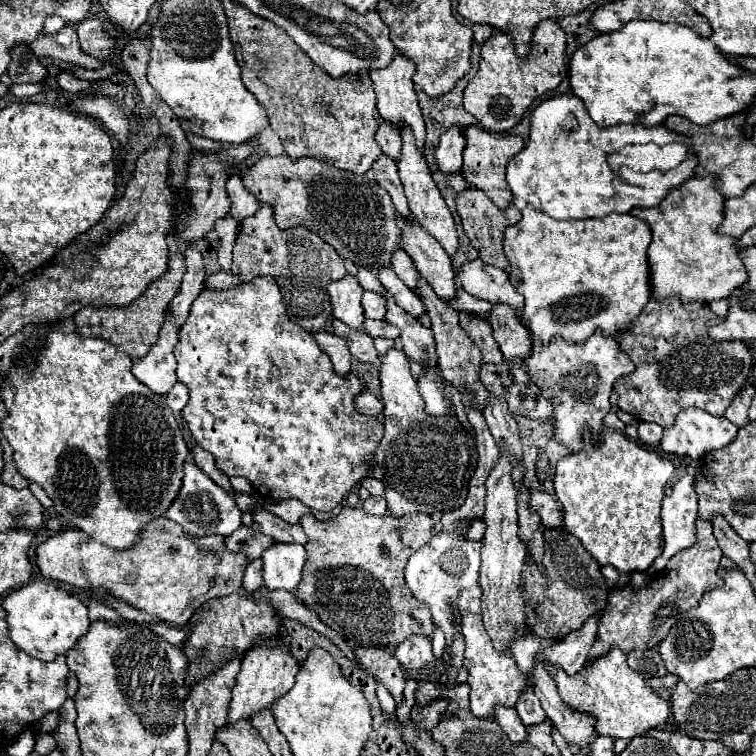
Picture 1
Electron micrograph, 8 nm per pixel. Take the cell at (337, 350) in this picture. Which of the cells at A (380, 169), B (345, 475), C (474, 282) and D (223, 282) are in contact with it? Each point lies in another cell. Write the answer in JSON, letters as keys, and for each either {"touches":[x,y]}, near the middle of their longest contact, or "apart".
{"A":"apart","B":{"touches":[328,356]},"C":"apart","D":"apart"}

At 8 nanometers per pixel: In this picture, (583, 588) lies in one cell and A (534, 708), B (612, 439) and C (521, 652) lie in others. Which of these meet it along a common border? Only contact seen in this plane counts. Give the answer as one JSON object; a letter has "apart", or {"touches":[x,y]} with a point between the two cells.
{"A":"apart","B":{"touches":[582,545]},"C":{"touches":[537,636]}}

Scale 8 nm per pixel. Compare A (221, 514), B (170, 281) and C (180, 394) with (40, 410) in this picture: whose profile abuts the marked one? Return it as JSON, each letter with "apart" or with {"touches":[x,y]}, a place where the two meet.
{"A":{"touches":[180,487]},"B":{"touches":[107,341]},"C":{"touches":[168,407]}}

